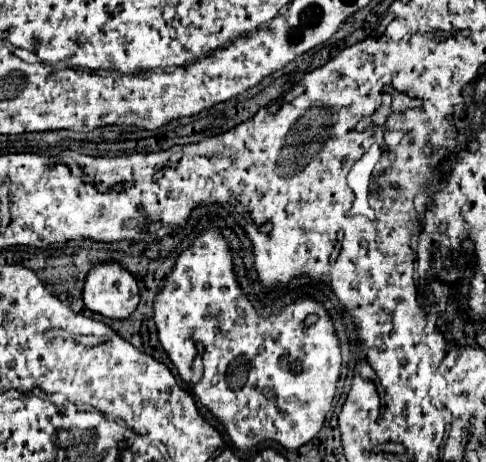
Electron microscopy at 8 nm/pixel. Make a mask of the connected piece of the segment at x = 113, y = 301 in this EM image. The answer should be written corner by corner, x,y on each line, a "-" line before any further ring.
116,262
94,266
86,278
82,296
92,312
114,320
128,318
140,302
134,276

